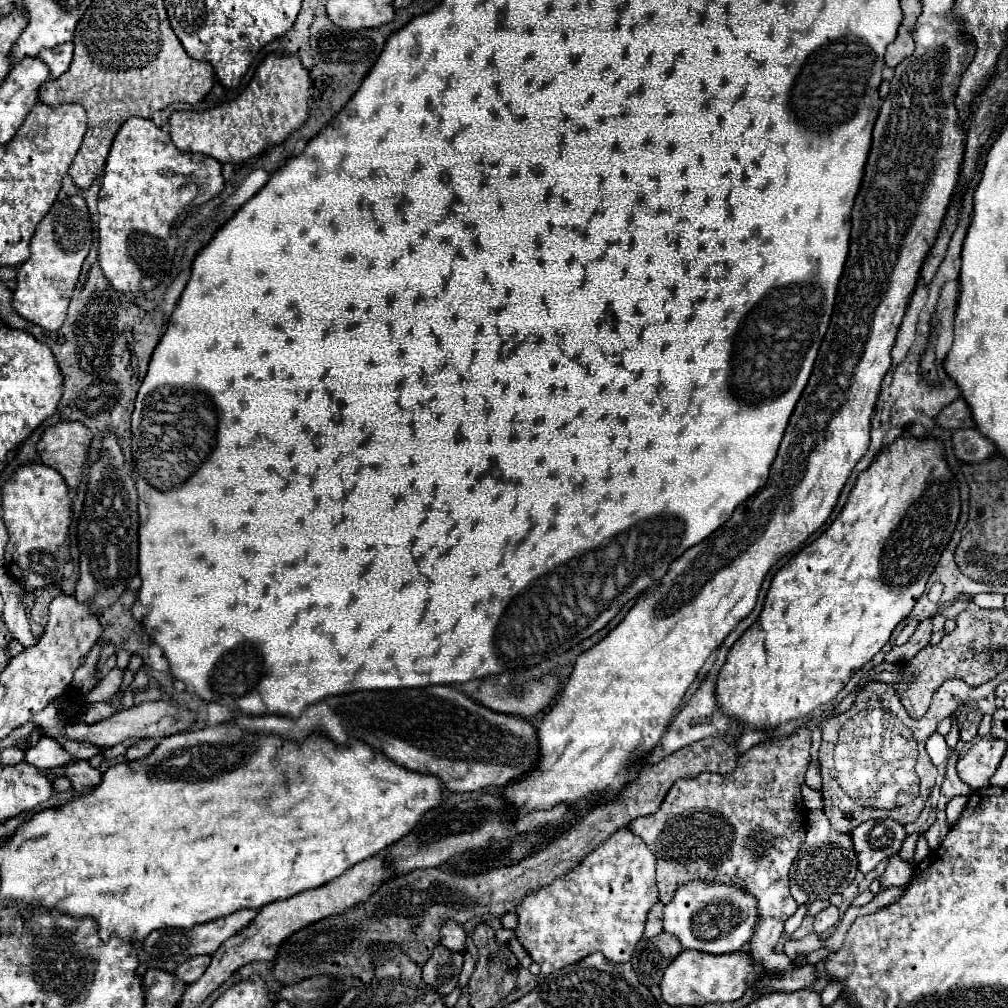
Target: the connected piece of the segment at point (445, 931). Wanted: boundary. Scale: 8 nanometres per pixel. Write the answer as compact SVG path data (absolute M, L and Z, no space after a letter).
M445 924L441 928L441 944L451 952L465 952L465 930L459 928L459 924Z

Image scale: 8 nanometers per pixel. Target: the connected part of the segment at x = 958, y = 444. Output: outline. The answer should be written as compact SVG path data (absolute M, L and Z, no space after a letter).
M973 428L955 430L951 434L951 440L953 440L955 456L963 462L981 462L995 450L993 444Z

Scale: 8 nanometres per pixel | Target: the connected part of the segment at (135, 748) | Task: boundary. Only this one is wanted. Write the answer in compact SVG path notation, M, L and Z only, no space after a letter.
M139 738L133 746L129 746L127 748L127 752L125 752L125 756L127 756L127 760L137 760L137 758L143 758L143 756L147 756L153 748L155 748L155 740L151 740L151 738Z

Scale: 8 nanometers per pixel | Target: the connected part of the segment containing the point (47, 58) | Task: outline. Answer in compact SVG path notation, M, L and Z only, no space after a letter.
M65 42L51 50L43 50L39 52L39 58L49 66L51 78L59 78L69 70L69 64L73 58L73 42Z

